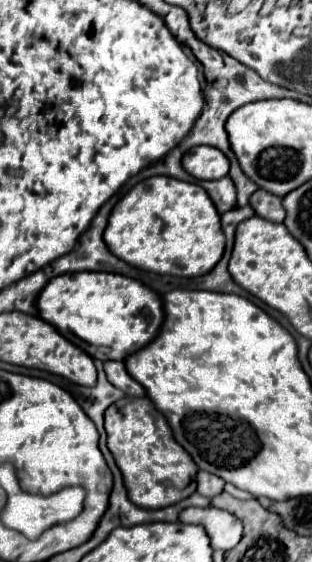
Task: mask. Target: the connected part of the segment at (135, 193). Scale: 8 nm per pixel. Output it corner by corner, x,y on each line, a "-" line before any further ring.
164,175
140,181
114,205
104,241
128,265
174,277
206,275
224,255
220,213
208,193
200,185

